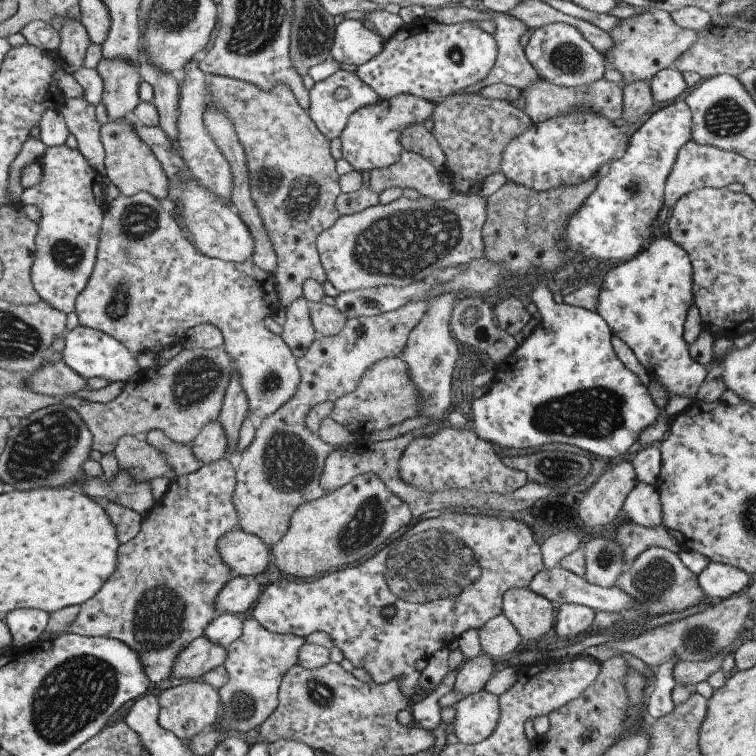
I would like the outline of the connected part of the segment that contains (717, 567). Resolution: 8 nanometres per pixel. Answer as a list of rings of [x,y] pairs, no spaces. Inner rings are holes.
[[[709,561],[698,574],[698,585],[704,592],[704,598],[727,598],[739,595],[747,587],[749,578],[740,568],[725,563]]]

